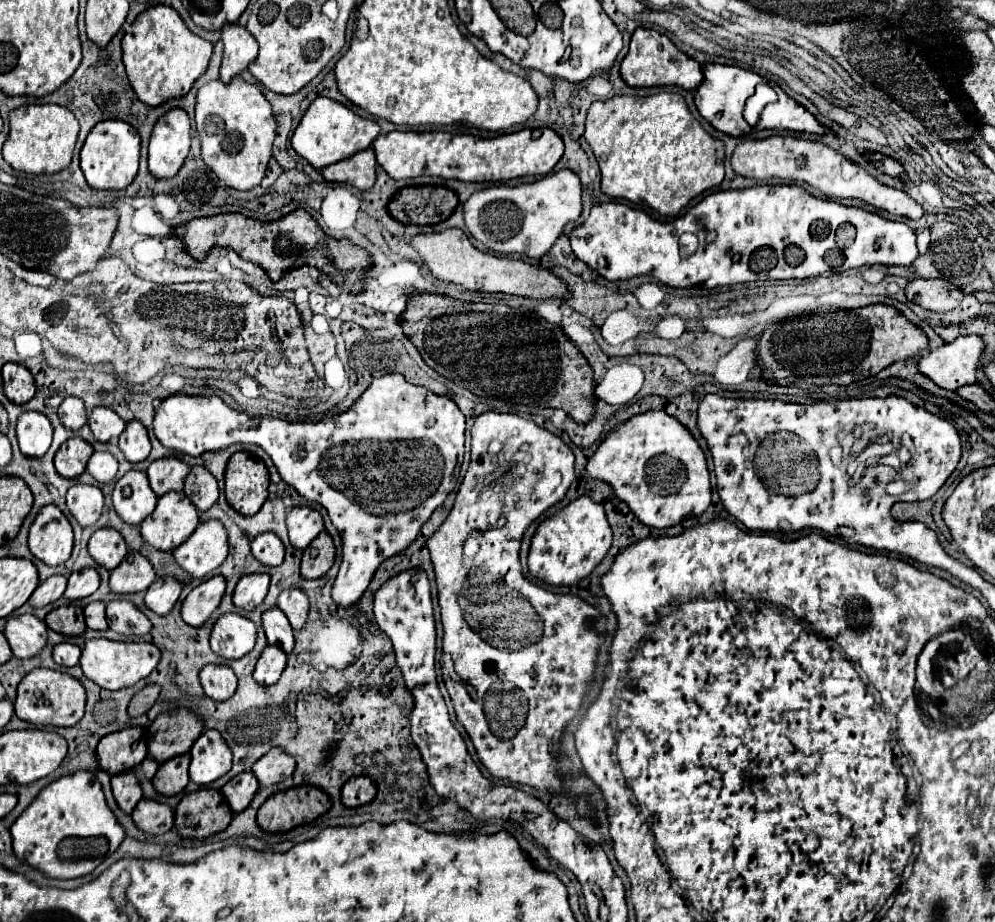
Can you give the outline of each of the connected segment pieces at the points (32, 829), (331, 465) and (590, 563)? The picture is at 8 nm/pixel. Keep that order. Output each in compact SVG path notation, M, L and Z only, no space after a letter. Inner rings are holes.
M81 769L81 771L69 773L69 775L63 775L57 781L43 787L41 793L33 799L33 803L11 825L11 835L13 835L15 855L19 859L27 857L27 861L33 867L47 873L49 877L75 879L75 877L91 873L105 857L109 857L109 851L115 853L125 837L125 829L117 821L113 811L109 809L105 795L103 795L103 789L101 789L101 783L95 779L93 771Z
M399 373L373 379L357 401L343 413L323 421L285 421L275 417L249 417L245 411L229 407L221 397L191 397L185 393L169 395L155 411L153 429L161 445L173 451L199 457L205 451L223 449L233 443L257 443L273 459L285 483L295 487L305 499L321 503L343 539L343 561L333 585L333 599L341 607L359 601L371 583L377 567L391 555L401 553L419 533L431 513L453 491L459 477L457 457L463 457L465 417L459 407L443 395L411 385Z
M587 495L575 499L555 515L547 517L545 521L539 523L533 539L531 539L531 549L529 549L529 571L537 577L541 577L547 583L557 583L557 585L573 585L579 583L583 577L587 577L599 561L605 557L612 544L612 529L609 521L605 517L603 505L591 501ZM603 537L603 543L599 539ZM609 543L609 547L605 547Z

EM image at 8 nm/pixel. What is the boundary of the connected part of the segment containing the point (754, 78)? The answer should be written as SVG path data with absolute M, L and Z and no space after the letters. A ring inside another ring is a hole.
M707 63L707 65L703 65L703 81L695 89L697 111L701 113L703 119L707 119L721 133L727 133L733 137L747 135L749 129L753 129L753 127L749 127L749 123L743 119L743 107L745 107L745 101L753 95L757 83L761 83L761 77L753 71L741 69L737 65Z

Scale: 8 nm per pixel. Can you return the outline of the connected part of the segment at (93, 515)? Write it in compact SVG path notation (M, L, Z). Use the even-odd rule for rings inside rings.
M73 483L67 491L67 507L81 527L93 525L103 509L103 493L97 485Z

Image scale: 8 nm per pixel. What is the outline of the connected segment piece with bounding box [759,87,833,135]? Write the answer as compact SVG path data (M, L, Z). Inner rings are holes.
M777 87L777 101L769 103L761 111L759 129L791 129L791 131L803 131L803 133L817 133L827 135L833 133L831 129L825 129L819 125L819 121L799 103L795 103L781 87Z

